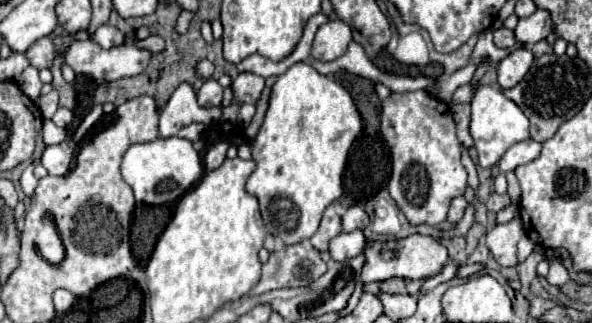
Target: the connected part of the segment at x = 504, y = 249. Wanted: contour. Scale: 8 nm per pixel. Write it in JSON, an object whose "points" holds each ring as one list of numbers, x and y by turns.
{"points":[[520,216,508,224,496,224,488,232,488,248,500,266,516,266,516,244,522,238,524,228]]}

